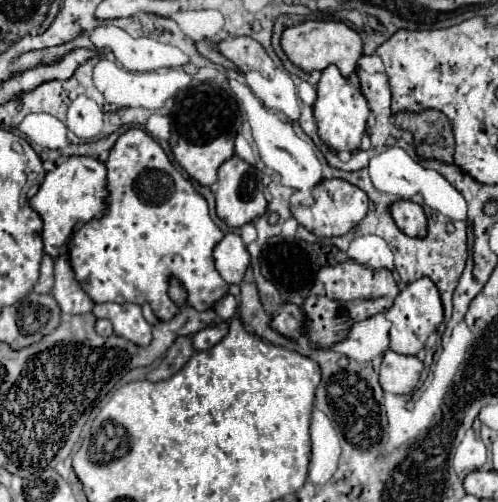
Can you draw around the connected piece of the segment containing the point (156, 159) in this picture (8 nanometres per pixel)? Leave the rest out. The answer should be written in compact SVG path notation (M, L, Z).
M129 128L113 144L107 166L107 210L101 218L83 224L71 238L69 264L81 290L89 294L95 304L103 302L149 302L155 316L163 322L171 320L177 306L167 296L167 278L175 276L187 290L187 302L195 310L209 310L229 292L229 284L215 268L213 248L221 242L223 232L209 216L203 196L199 196L187 174L175 166L163 148L141 128Z

